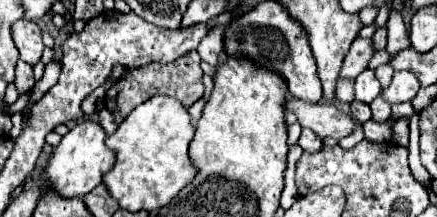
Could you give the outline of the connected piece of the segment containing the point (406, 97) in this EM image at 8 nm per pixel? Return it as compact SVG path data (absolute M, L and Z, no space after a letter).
M395 72L393 82L387 90L381 92L381 96L389 102L389 104L399 104L399 102L409 102L411 98L415 98L415 94L419 92L421 84L417 80L415 74L411 72Z

